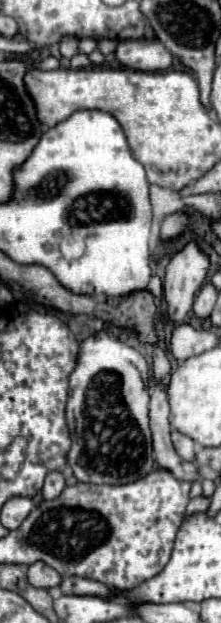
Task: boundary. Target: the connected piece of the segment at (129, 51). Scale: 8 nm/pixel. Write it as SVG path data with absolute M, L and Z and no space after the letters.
M120 41L116 47L120 65L138 71L164 71L172 65L172 55L158 41Z

